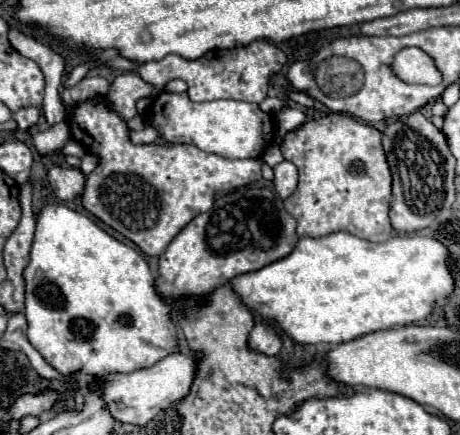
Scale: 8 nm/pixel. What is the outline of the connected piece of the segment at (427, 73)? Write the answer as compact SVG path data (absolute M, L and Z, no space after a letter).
M417 47L401 49L395 55L391 69L405 83L423 83L423 85L441 83L441 73L437 73L437 65L433 65L433 59L423 49Z

